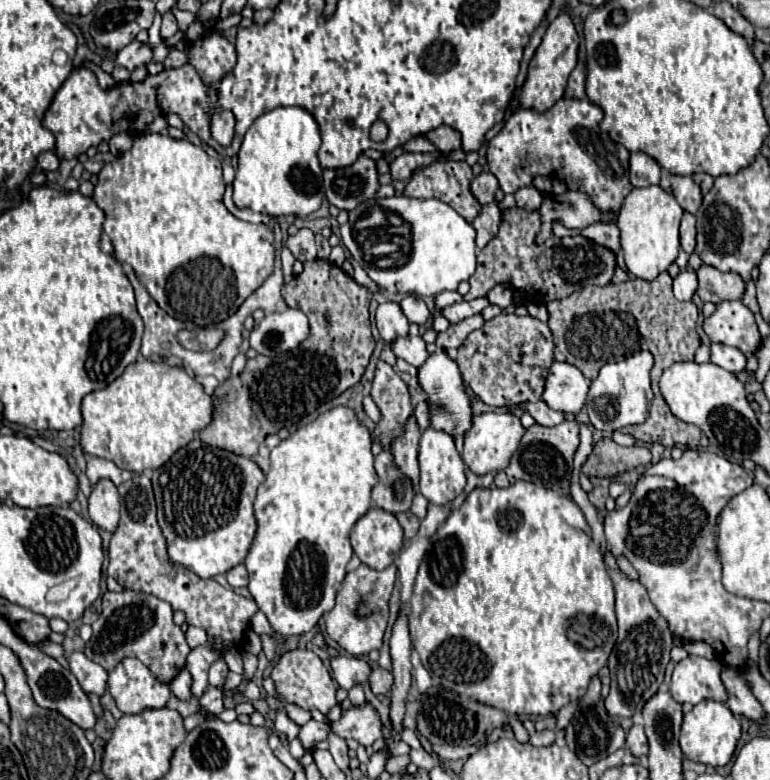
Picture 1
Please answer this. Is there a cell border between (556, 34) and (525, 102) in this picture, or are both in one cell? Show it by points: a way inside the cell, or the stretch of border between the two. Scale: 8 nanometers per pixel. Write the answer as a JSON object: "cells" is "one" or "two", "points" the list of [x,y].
{"cells":"one","points":[[549,47],[544,72],[532,82]]}

